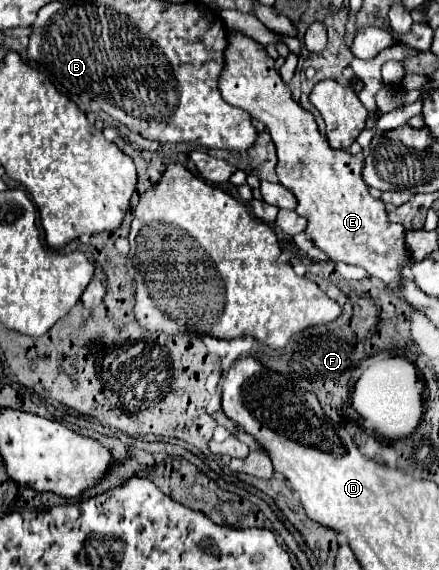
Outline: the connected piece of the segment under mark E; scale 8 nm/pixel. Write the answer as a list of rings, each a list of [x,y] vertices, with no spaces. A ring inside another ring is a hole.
[[[228,31],[226,67],[220,77],[220,93],[224,101],[248,111],[254,119],[266,123],[278,153],[278,181],[298,199],[296,213],[306,221],[306,235],[328,255],[330,261],[344,261],[368,271],[384,283],[400,285],[400,263],[408,265],[404,247],[404,227],[390,223],[384,203],[370,195],[362,179],[363,152],[350,155],[332,149],[318,133],[314,115],[292,101],[290,89],[274,69],[274,61],[264,53],[262,45],[240,31]]]

